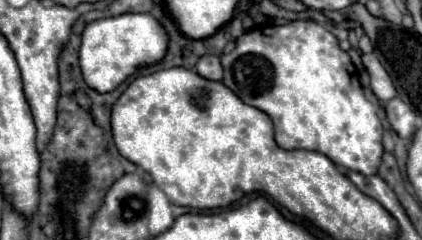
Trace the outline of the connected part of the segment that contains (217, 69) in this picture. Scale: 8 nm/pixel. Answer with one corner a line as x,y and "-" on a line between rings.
203,56
197,66
195,66
195,72
201,74
203,78
209,78
209,80
221,80
223,78
223,70
221,70
221,62
217,56

